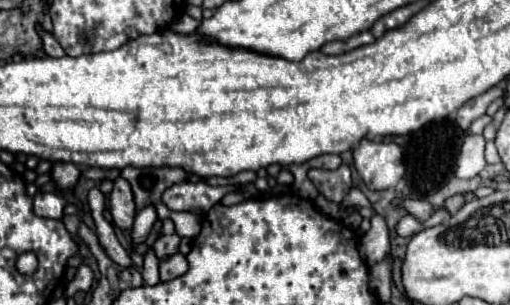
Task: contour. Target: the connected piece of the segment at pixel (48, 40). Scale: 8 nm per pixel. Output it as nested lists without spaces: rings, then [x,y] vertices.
[[[36,23],[36,31],[40,31],[40,37],[42,37],[46,55],[50,55],[50,57],[62,57],[62,55],[64,55],[64,49],[62,49],[60,43],[54,39],[54,35],[48,33],[48,31],[44,31],[40,23]]]

